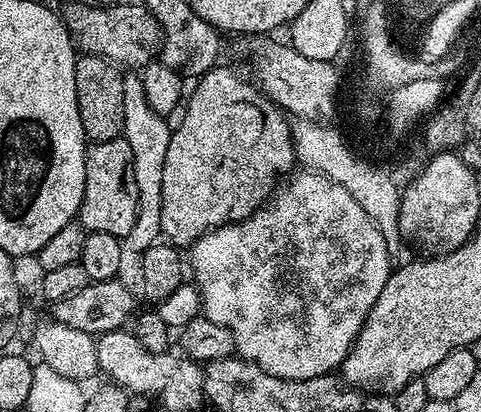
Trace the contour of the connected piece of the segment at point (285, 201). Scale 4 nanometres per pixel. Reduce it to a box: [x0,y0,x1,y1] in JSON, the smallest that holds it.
[189,170,393,380]

